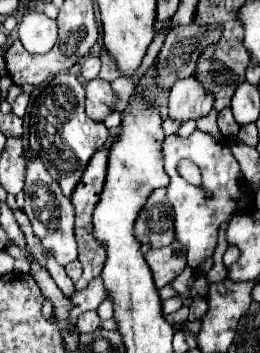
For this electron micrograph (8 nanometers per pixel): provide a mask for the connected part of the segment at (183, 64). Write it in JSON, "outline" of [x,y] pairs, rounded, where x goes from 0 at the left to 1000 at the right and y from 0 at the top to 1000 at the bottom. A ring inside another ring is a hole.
{"outline":[[[731,65],[715,76],[677,76],[646,93],[638,122],[623,127],[608,167],[592,178],[592,229],[623,258],[754,201],[762,150],[846,110],[846,76],[792,82]]]}

